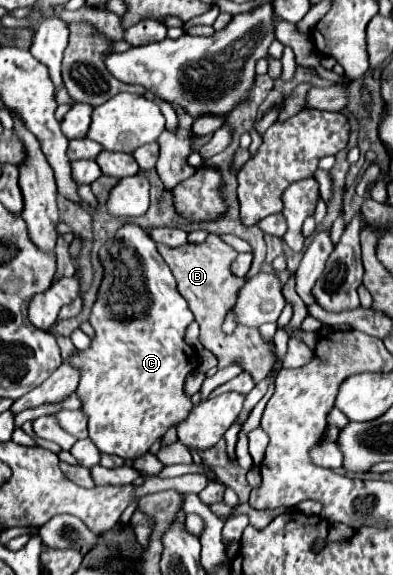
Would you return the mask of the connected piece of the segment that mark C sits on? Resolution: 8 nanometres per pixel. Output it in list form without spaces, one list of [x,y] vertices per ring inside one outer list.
[[[123,225],[115,233],[115,243],[105,243],[101,247],[99,261],[105,271],[89,315],[95,337],[87,349],[75,349],[67,363],[81,373],[77,395],[81,399],[81,411],[89,417],[89,439],[101,453],[129,459],[145,455],[167,429],[183,423],[193,411],[193,401],[185,393],[185,379],[197,369],[195,351],[185,343],[185,329],[193,323],[193,313],[179,295],[175,277],[159,255],[157,245],[141,227]]]

